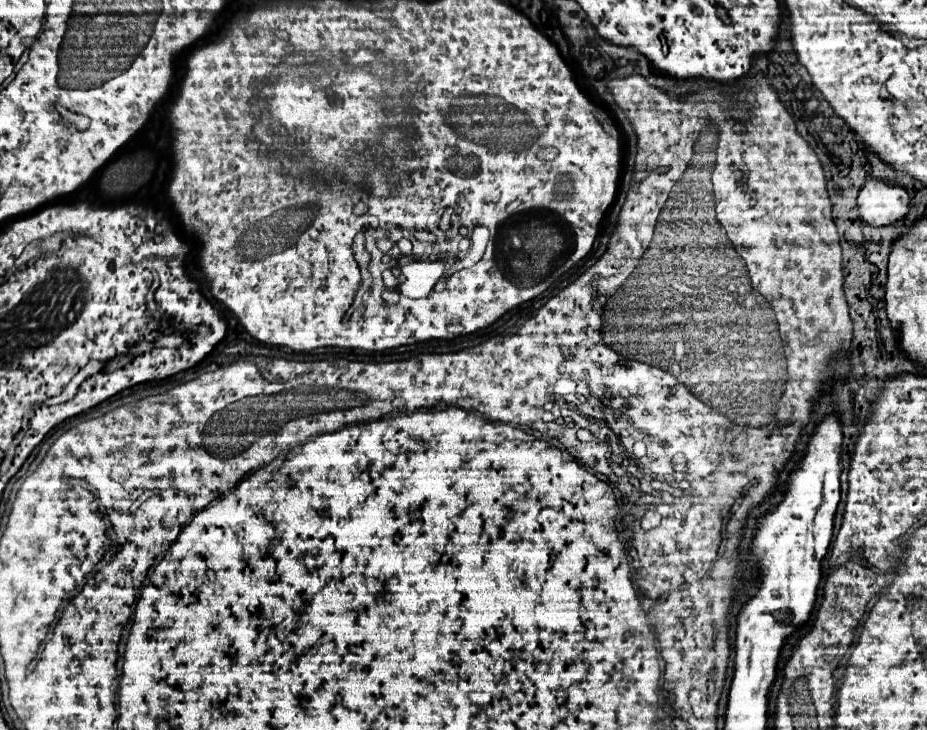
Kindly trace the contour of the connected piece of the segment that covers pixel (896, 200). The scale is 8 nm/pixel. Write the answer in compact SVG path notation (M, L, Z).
M866 180L864 188L858 194L858 218L874 228L904 220L908 214L908 206L908 192L882 180Z

